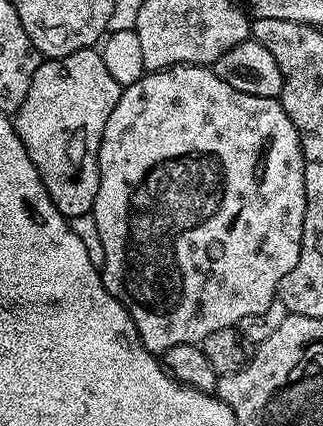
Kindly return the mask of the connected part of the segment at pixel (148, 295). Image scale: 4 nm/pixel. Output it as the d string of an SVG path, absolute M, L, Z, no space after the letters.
M173 65L170 69L145 72L138 83L121 88L118 103L114 103L110 119L106 119L106 131L102 131L100 144L98 195L92 204L91 214L94 223L98 223L98 235L102 235L104 286L110 295L124 304L147 349L162 355L170 347L178 347L178 343L203 343L206 335L214 335L214 331L239 326L245 315L266 311L266 307L276 300L278 283L282 283L282 279L290 275L294 263L298 263L306 215L304 152L300 146L300 136L277 98L234 91L230 83L218 79L209 66Z

